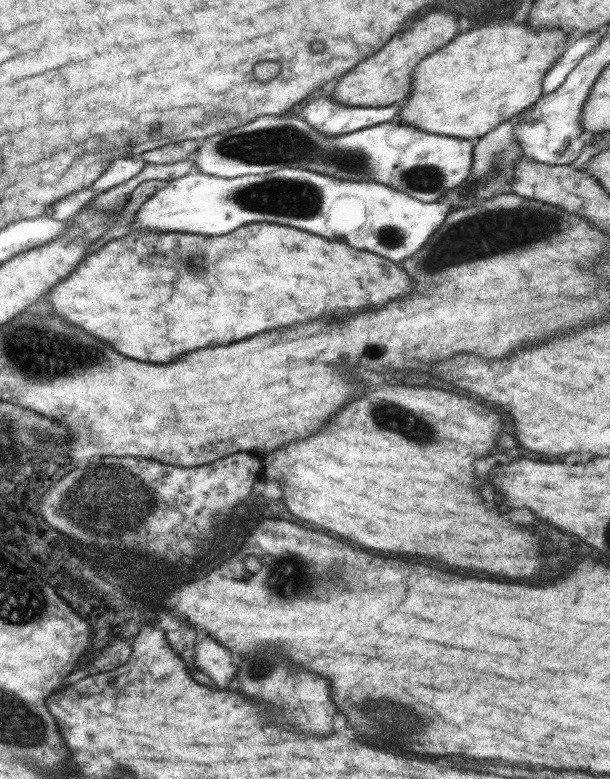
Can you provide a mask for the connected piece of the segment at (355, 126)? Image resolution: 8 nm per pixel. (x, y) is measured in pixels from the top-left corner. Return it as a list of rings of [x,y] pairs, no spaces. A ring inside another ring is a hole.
[[[317,98],[296,114],[317,132],[337,136],[389,122],[400,111],[400,107],[401,103],[384,107],[348,107],[331,98]]]

